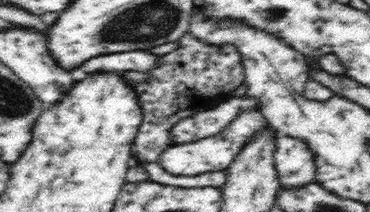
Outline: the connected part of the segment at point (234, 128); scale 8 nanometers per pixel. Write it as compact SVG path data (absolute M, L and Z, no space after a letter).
M244 110L233 122L230 122L229 126L214 136L204 137L191 143L170 145L170 148L160 154L158 164L168 174L174 176L198 176L209 172L224 171L240 154L240 150L252 140L252 136L266 128L272 129L260 111Z

